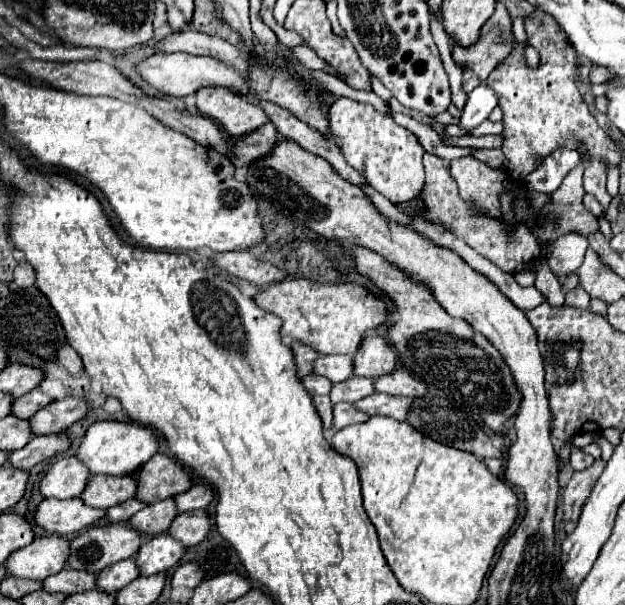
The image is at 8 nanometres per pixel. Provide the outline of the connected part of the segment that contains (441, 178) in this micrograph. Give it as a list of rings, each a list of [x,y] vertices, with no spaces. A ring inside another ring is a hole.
[[[425,154],[423,156],[423,164],[425,164],[425,188],[423,188],[421,196],[425,198],[425,202],[429,206],[429,214],[431,214],[433,220],[437,220],[445,228],[449,228],[457,238],[461,238],[463,242],[467,242],[473,250],[477,250],[481,256],[489,258],[495,266],[499,266],[501,270],[505,270],[509,274],[525,270],[530,262],[541,257],[541,246],[527,229],[527,226],[519,224],[519,228],[515,230],[515,234],[511,234],[515,238],[511,238],[509,230],[503,228],[503,222],[499,224],[493,218],[487,218],[483,214],[473,212],[467,206],[467,202],[459,198],[455,180],[451,178],[445,160],[435,158],[431,154]]]

